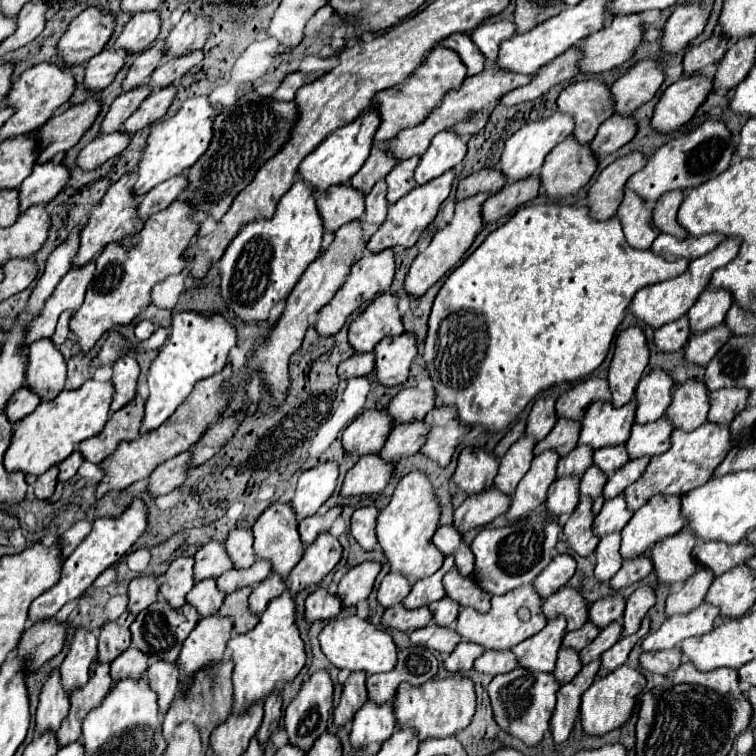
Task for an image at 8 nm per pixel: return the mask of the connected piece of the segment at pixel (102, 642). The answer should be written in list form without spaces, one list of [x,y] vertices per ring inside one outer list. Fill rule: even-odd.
[[[124,612],[116,622],[108,622],[102,626],[100,638],[98,638],[98,660],[96,662],[112,662],[120,652],[128,650],[130,646],[130,624],[134,622],[134,616]]]

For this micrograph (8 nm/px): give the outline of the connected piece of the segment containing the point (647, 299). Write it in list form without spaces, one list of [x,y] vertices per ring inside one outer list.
[[[726,238],[720,246],[716,246],[706,256],[700,256],[700,258],[692,260],[684,274],[680,274],[680,276],[676,276],[672,280],[658,282],[658,284],[652,284],[652,286],[646,286],[646,288],[638,290],[634,300],[632,300],[632,304],[630,304],[630,314],[636,320],[640,320],[642,324],[646,324],[646,326],[650,326],[654,330],[658,330],[660,326],[664,326],[668,322],[678,320],[680,316],[684,316],[692,308],[692,304],[700,296],[700,292],[710,284],[712,272],[722,268],[722,266],[726,266],[738,254],[738,246],[740,246],[740,242],[736,238]]]

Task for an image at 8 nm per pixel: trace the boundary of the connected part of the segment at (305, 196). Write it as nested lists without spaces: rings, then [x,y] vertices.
[[[296,178],[290,190],[280,198],[274,216],[244,224],[220,258],[222,298],[244,322],[266,320],[270,308],[290,294],[308,264],[320,254],[324,226],[320,226],[314,194],[316,190],[312,190],[308,182]]]

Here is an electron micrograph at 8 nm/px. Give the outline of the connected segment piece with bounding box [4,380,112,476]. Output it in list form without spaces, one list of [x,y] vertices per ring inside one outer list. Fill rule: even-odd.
[[[88,380],[78,390],[62,390],[54,400],[42,402],[32,414],[14,426],[12,444],[4,456],[6,470],[22,470],[24,474],[44,474],[50,466],[68,458],[74,448],[94,434],[102,432],[108,422],[112,404],[112,382]]]

